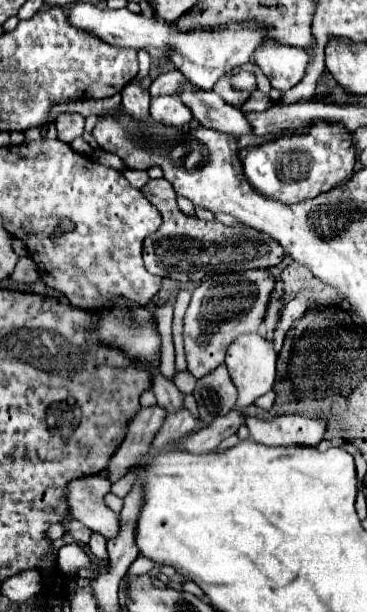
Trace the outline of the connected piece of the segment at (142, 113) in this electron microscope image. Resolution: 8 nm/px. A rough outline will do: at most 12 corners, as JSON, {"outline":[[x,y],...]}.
{"outline":[[133,81],[121,91],[125,111],[151,121],[149,91]]}

